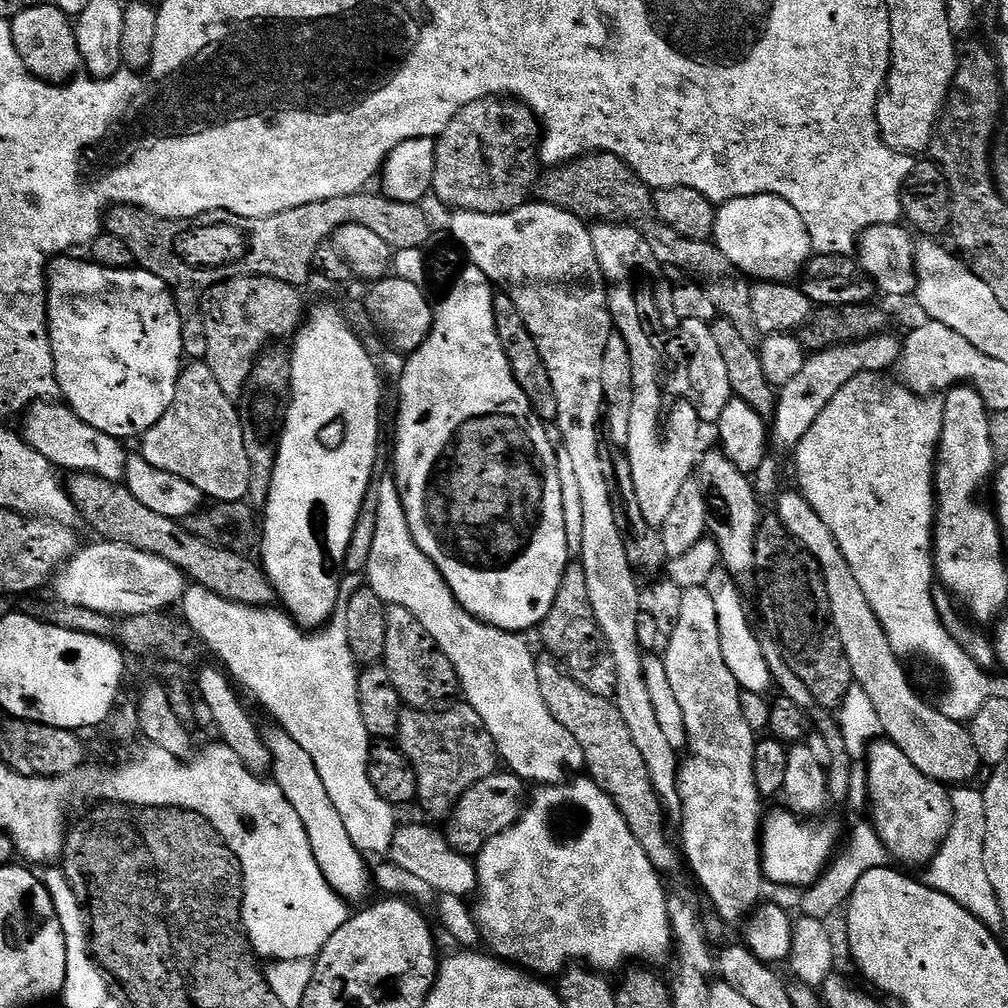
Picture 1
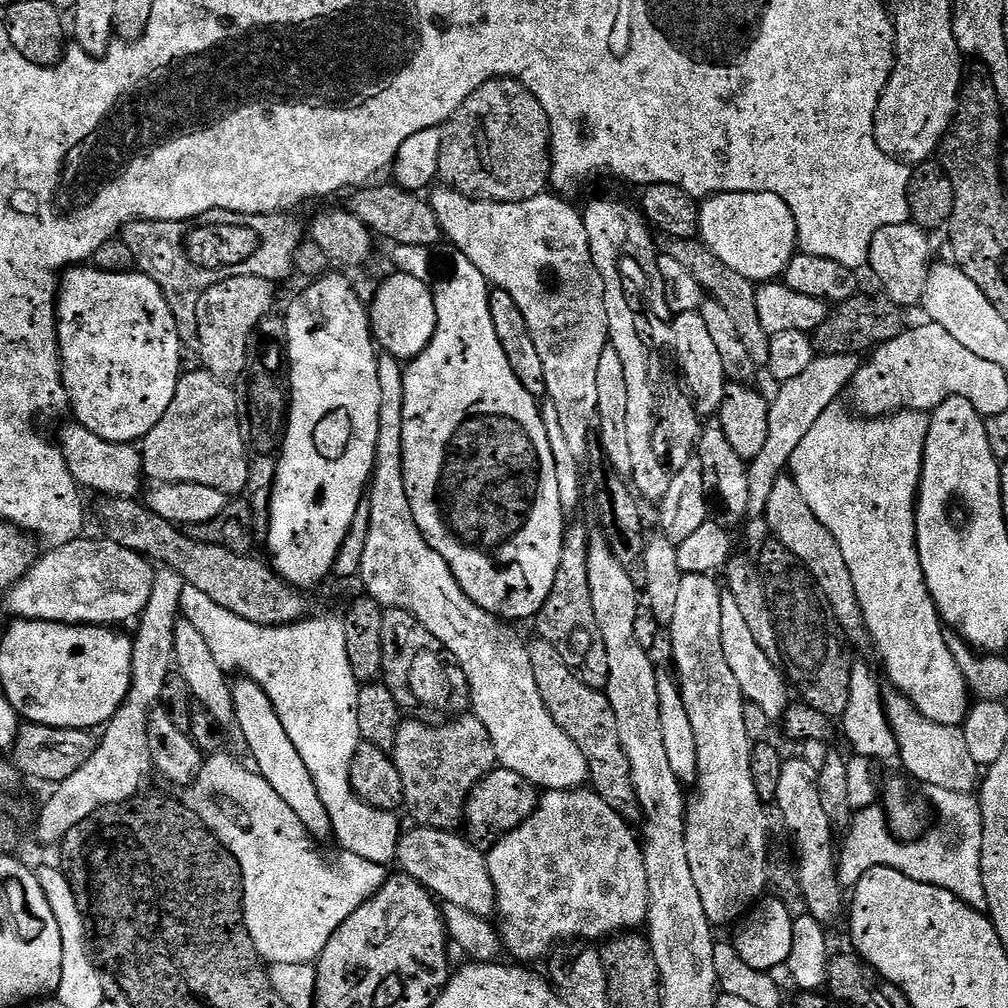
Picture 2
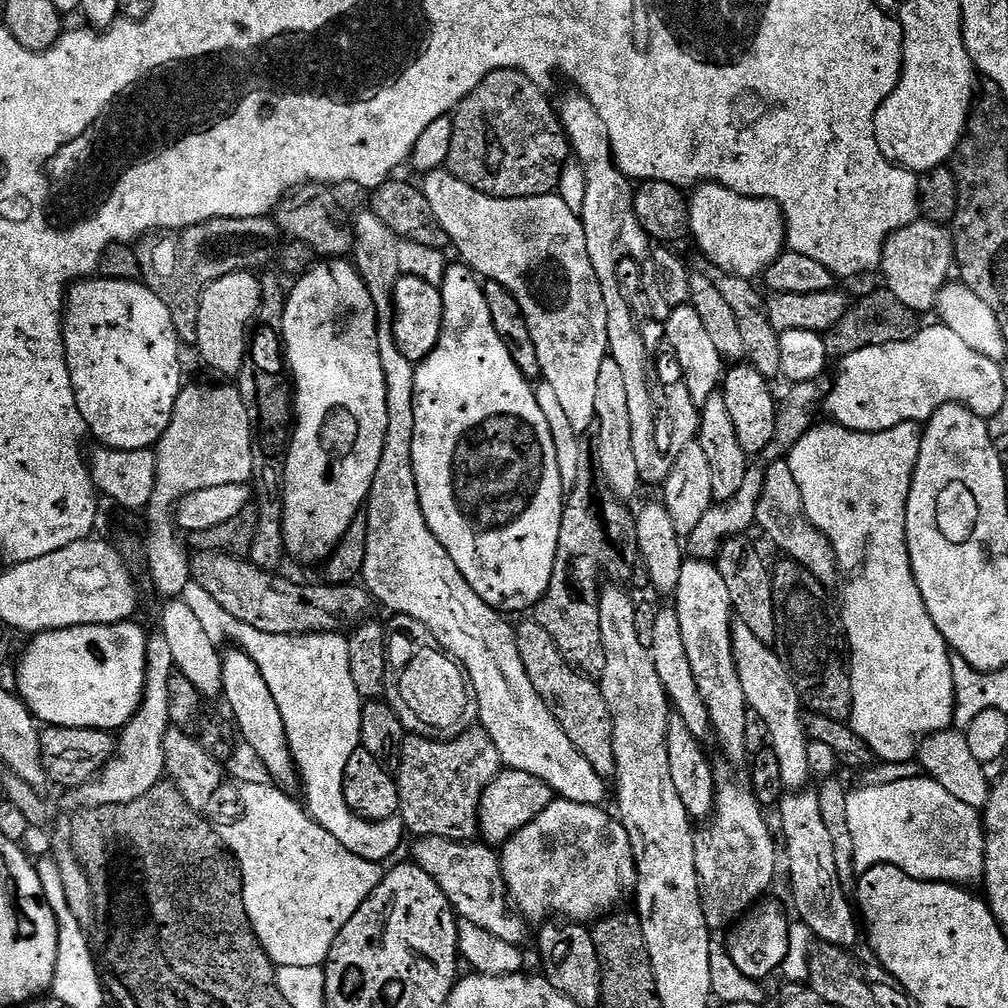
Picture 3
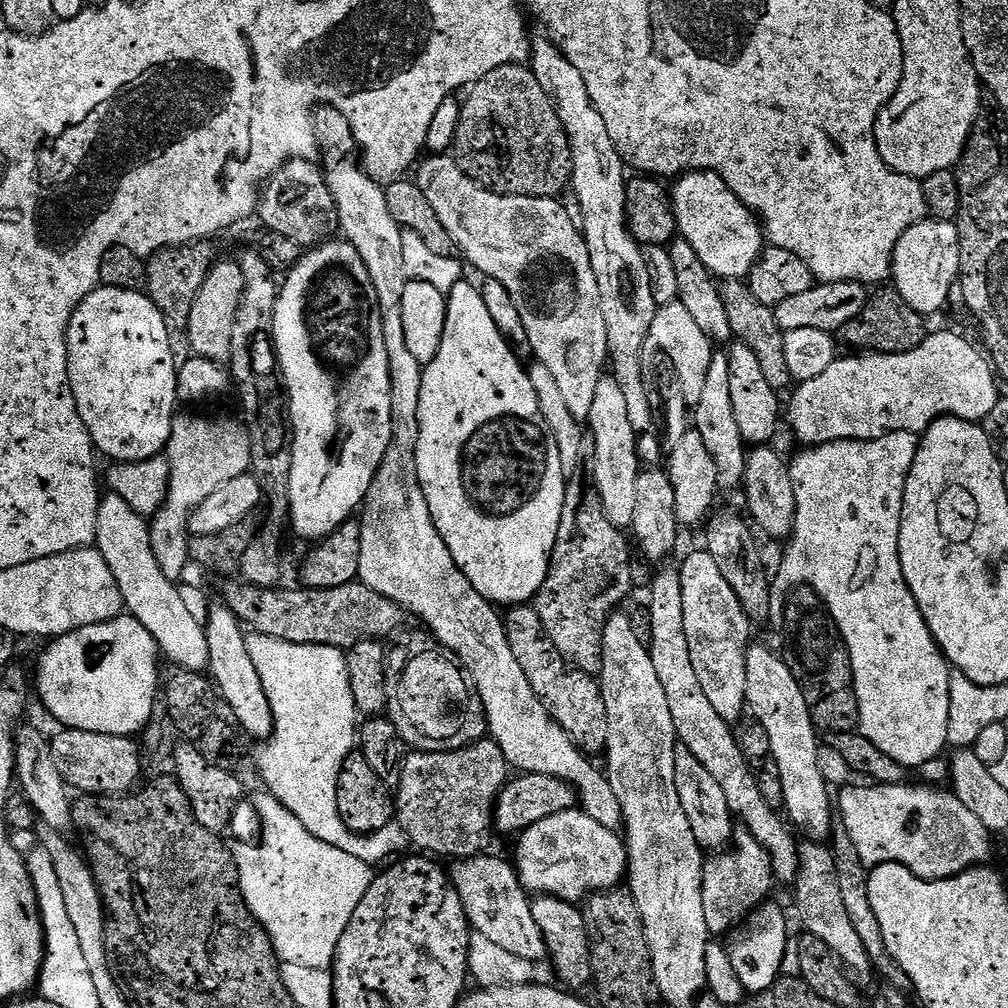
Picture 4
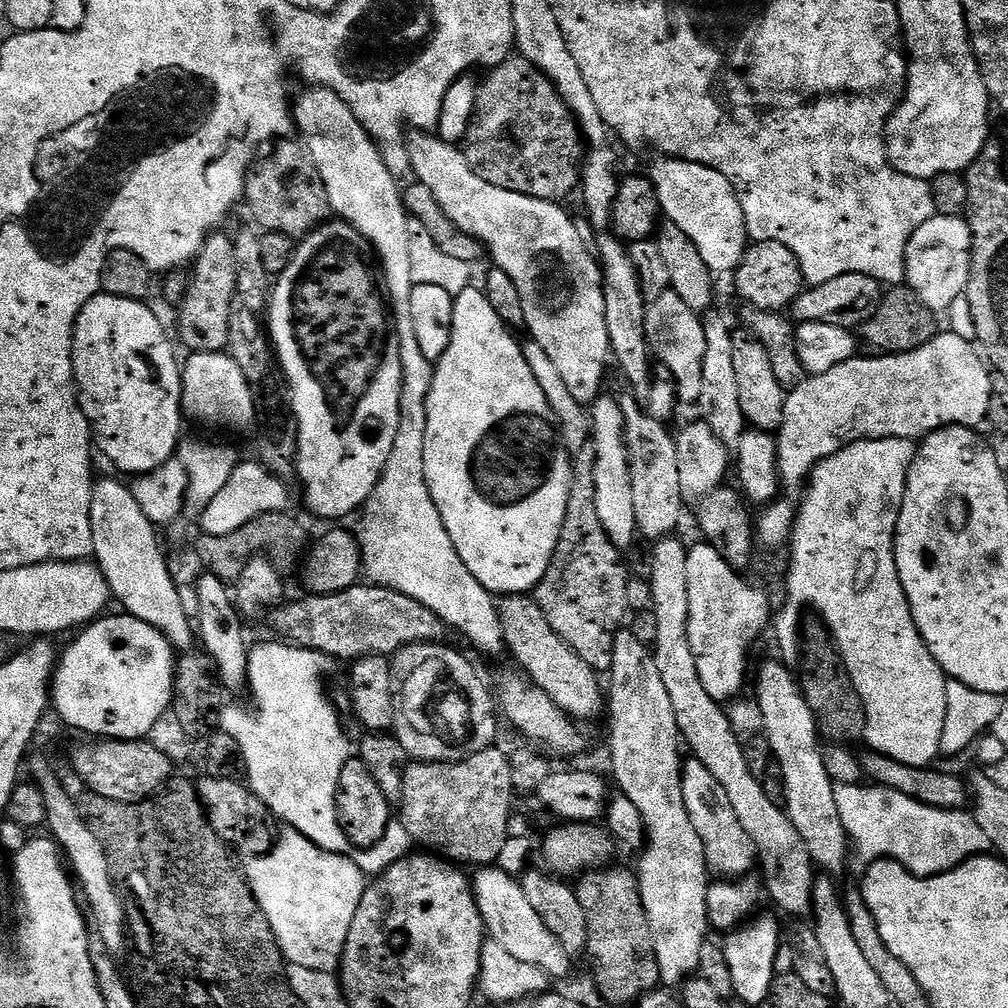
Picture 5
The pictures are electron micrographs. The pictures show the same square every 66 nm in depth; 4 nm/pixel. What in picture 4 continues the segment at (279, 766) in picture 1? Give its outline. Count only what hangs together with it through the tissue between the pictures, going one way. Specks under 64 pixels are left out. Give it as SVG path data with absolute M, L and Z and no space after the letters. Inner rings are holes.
M223 602L208 605L208 618L204 633L206 646L210 646L210 662L207 671L218 693L219 699L228 703L231 719L242 729L245 737L253 736L261 742L271 737L274 728L274 714L270 710L270 698L262 690L262 678L258 674L256 657L250 647L250 640L244 637L245 629L240 619Z

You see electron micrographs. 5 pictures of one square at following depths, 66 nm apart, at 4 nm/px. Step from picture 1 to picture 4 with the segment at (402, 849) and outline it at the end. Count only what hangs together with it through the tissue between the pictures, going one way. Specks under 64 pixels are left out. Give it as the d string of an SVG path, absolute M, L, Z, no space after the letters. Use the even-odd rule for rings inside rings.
M492 855L471 856L451 865L450 879L456 887L458 898L462 898L468 923L473 932L490 938L490 942L502 946L502 950L507 950L509 954L533 962L543 961L547 957L548 947L542 930L538 930L538 922L534 922L529 893L520 885L515 867L509 861L507 864Z

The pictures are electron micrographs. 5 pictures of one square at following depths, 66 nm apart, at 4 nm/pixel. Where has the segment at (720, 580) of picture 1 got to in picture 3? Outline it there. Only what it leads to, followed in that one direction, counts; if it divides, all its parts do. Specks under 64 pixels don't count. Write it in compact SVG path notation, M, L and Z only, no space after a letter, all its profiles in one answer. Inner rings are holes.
M739 622L732 625L732 653L738 670L738 682L742 682L744 702L751 711L766 722L770 750L782 766L782 782L785 789L800 790L810 780L806 750L808 734L804 731L804 716L800 695L792 681L792 675L784 665L775 647L762 643L752 631Z

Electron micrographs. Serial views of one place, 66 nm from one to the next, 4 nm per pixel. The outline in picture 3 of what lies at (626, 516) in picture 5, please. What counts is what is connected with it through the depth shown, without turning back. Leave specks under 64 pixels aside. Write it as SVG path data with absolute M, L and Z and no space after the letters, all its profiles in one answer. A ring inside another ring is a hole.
M611 358L604 360L598 370L594 414L596 415L594 451L596 463L600 465L600 473L615 496L630 502L636 491L642 488L642 481L638 474L638 462L634 459L634 442L630 438L630 398L626 398L626 381L618 362L614 362Z

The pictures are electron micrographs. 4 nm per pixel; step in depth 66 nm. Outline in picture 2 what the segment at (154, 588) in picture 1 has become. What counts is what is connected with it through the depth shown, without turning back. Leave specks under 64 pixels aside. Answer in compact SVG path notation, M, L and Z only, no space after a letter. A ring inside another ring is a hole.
M81 538L69 544L57 545L54 549L48 551L50 553L46 556L41 555L37 559L30 571L28 571L12 589L9 589L7 593L6 599L8 599L8 604L14 612L12 614L15 617L25 620L54 621L56 623L71 624L73 626L120 626L116 624L124 624L127 620L132 619L132 621L135 621L137 617L143 613L144 607L147 606L152 597L152 587L154 586L154 578L156 577L153 565L149 563L145 557L139 556L137 552L126 550L107 538L99 538L100 540L88 539L89 538Z

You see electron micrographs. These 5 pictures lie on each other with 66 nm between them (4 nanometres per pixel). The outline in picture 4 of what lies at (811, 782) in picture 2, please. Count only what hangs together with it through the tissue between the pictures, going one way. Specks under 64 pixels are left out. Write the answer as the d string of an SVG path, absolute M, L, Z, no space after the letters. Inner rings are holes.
M811 838L805 841L805 844L803 841L799 845L797 876L794 883L796 908L800 911L801 922L804 923L803 931L814 934L814 938L822 938L822 942L826 942L833 956L839 958L840 963L857 981L873 978L872 962L861 939L858 938L857 931L849 921L844 901L841 899L832 849Z

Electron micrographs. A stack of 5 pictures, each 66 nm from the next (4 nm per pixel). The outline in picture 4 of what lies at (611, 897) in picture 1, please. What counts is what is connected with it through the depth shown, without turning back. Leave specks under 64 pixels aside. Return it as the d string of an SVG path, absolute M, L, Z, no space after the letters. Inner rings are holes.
M579 807L562 810L560 814L550 814L542 822L534 822L526 831L519 833L520 845L516 848L514 867L520 877L520 885L529 894L557 896L573 902L587 901L593 892L604 892L617 887L625 879L628 870L628 846L625 837L617 829L594 822L590 814Z

